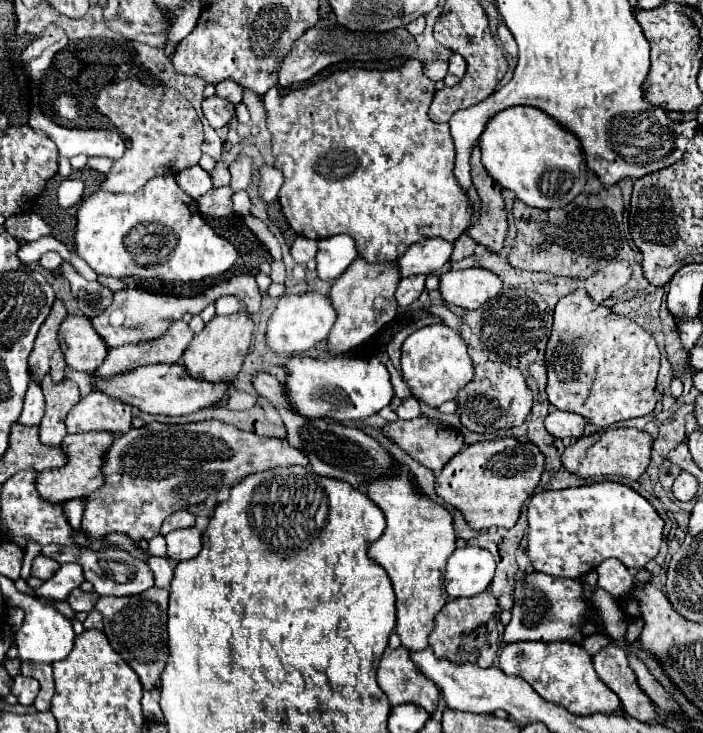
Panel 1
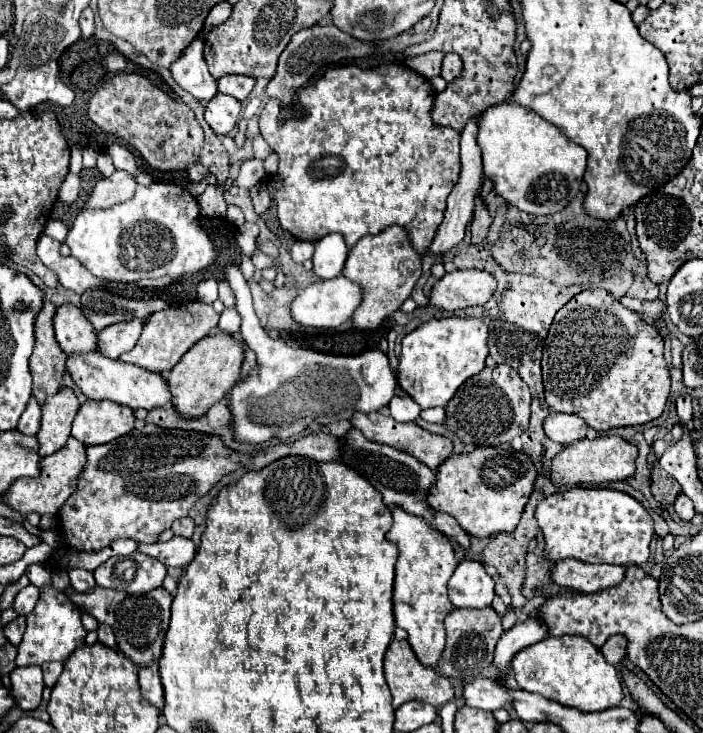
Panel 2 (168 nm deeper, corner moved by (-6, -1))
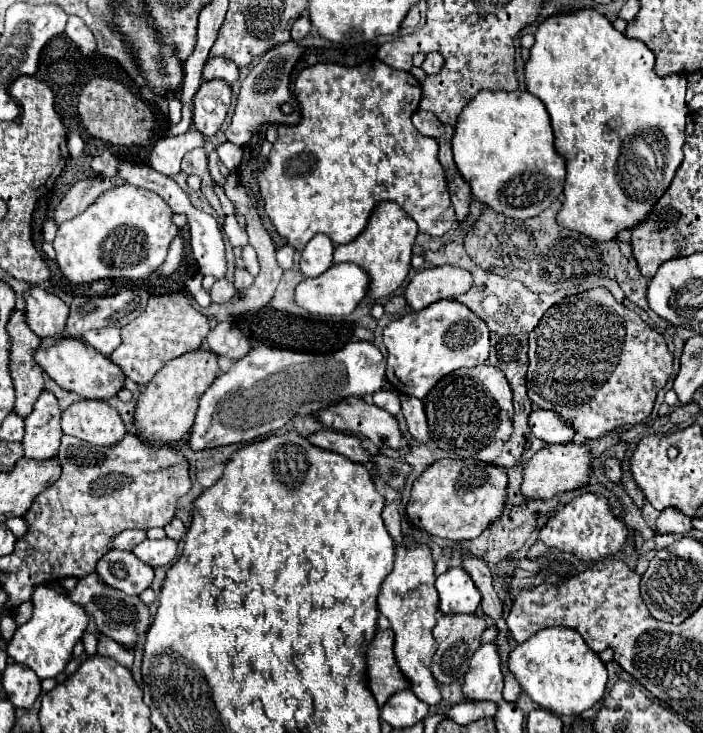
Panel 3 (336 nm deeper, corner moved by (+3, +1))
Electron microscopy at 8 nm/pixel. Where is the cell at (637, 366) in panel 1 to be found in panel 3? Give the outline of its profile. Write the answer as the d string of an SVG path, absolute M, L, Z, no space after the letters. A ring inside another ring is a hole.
M598 287L598 289L590 289L586 293L580 293L580 295L570 295L566 299L562 299L558 305L552 305L542 321L536 325L536 329L530 333L530 339L528 339L528 359L530 359L530 365L528 365L528 375L526 375L526 387L528 387L528 397L534 405L538 405L540 409L550 409L550 411L556 411L564 421L568 421L574 431L582 437L588 437L588 439L598 439L602 437L604 433L616 429L616 427L624 427L624 425L630 425L630 423L640 423L644 421L650 413L652 413L652 407L654 407L654 401L656 401L656 395L658 391L668 383L670 375L672 375L672 361L674 361L674 355L668 351L668 345L664 341L664 337L650 329L646 323L640 323L642 319L628 307L624 307L622 303L618 303L612 293L604 287Z

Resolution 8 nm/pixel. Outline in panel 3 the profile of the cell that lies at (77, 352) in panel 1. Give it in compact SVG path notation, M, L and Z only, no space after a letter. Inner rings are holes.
M32 285L24 293L24 303L26 303L26 309L24 309L26 323L38 337L64 335L64 325L68 319L68 305L60 297Z

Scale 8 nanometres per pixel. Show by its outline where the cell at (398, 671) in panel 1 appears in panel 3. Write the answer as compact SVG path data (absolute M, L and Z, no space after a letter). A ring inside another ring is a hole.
M378 629L374 641L370 643L370 649L366 651L366 679L378 707L382 707L396 691L408 689L408 681L402 677L396 665L392 645L392 629Z

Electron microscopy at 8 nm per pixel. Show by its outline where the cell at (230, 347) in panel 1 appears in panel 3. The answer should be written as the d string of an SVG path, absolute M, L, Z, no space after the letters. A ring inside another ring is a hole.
M196 349L182 357L176 357L174 361L168 361L156 373L156 377L152 377L152 381L146 385L146 389L136 401L132 419L134 433L142 441L148 441L150 445L174 445L182 441L194 423L200 395L212 385L216 377L218 377L218 355L212 351Z

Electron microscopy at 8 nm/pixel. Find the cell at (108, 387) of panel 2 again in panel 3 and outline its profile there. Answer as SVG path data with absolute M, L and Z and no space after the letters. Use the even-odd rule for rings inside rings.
M44 337L34 351L36 363L46 371L62 389L74 391L84 399L110 399L122 389L124 373L94 347L72 337Z

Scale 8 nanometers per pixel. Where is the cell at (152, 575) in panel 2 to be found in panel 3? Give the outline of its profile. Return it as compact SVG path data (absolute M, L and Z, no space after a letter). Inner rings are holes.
M110 551L98 561L96 573L114 589L124 591L126 595L140 595L150 587L154 579L154 569L142 563L130 551Z

